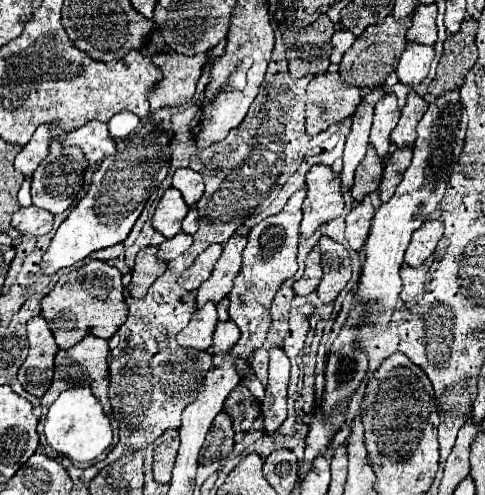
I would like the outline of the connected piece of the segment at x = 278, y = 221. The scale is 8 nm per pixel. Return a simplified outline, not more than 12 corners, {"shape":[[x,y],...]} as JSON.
{"shape":[[305,190],[249,232],[229,292],[249,358],[265,342],[269,306],[297,272]]}

